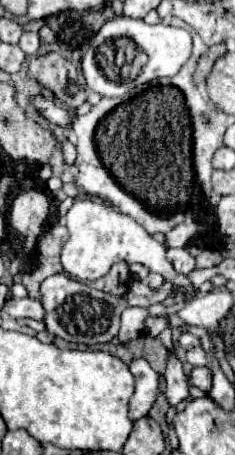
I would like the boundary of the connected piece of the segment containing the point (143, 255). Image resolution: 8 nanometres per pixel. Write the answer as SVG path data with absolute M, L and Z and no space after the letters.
M74 199L74 205L66 213L66 227L70 231L70 239L66 241L62 249L62 265L64 271L80 281L94 281L104 277L110 267L118 261L142 263L150 271L160 273L168 283L176 283L180 291L184 291L184 297L194 297L196 291L188 291L188 277L182 273L176 273L172 263L166 259L166 247L158 243L150 233L146 233L130 215L120 213L116 207L108 203L98 203L92 199Z

